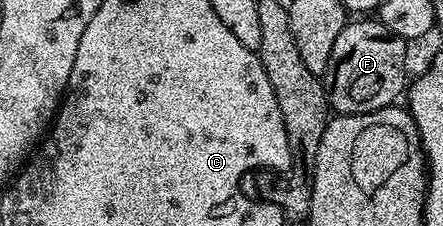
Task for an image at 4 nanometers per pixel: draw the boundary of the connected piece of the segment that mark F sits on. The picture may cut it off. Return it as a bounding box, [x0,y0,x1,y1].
[323,19,407,115]

